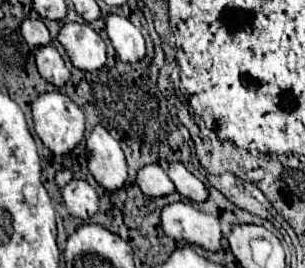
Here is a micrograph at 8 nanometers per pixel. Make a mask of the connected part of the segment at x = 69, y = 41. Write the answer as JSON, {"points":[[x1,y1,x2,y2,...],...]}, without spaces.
{"points":[[66,23,58,33,58,41,70,63,80,71,96,71,106,63,106,43,88,23]]}

